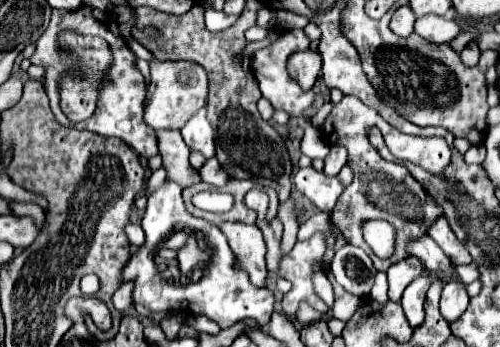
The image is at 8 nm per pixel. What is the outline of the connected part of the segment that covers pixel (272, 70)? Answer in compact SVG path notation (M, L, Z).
M286 29L282 31L282 35L278 39L274 39L270 45L266 45L264 49L256 51L252 57L252 75L258 81L258 87L262 91L262 97L266 97L274 109L284 109L290 115L298 115L304 113L306 109L312 107L316 93L314 91L304 91L298 81L294 81L288 71L286 71L286 61L292 53L300 51L300 49L308 49L310 47L310 39L304 33L304 29Z

